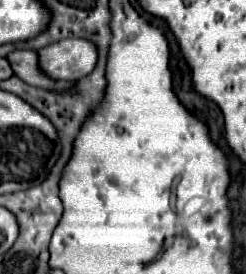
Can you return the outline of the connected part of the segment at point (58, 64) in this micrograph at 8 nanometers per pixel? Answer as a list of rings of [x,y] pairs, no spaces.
[[[61,39],[37,51],[39,69],[53,81],[77,81],[89,75],[97,61],[97,49],[85,39]]]

